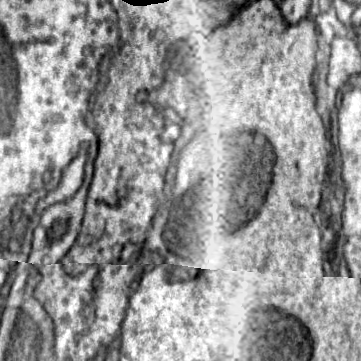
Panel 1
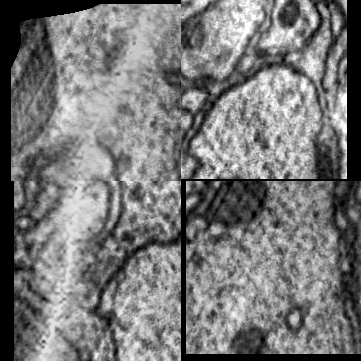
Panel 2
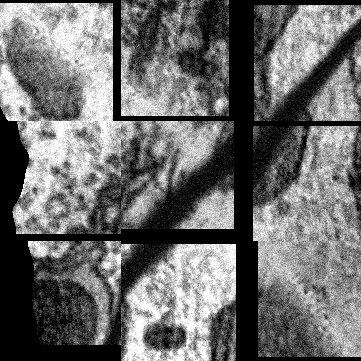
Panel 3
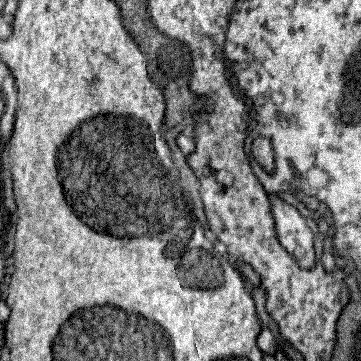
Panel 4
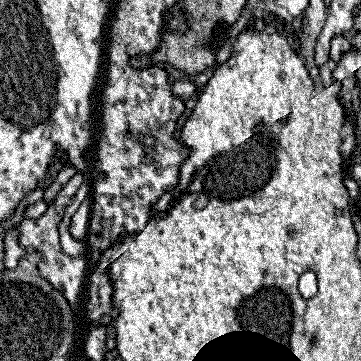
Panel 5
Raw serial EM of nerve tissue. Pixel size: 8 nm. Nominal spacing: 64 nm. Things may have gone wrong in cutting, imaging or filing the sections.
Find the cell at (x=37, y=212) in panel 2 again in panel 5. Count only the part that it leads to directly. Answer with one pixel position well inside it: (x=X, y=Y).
(x=63, y=176)

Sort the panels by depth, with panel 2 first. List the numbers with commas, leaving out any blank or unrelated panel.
2, 5, 1, 3, 4

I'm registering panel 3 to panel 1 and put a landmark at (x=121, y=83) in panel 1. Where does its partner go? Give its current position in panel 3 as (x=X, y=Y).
(x=163, y=44)

